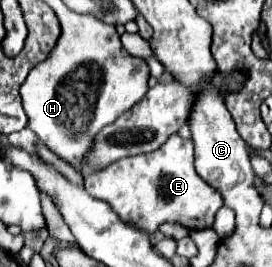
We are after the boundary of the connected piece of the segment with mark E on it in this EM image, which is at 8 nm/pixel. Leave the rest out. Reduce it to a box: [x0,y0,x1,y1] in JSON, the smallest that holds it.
[85,135,223,231]

